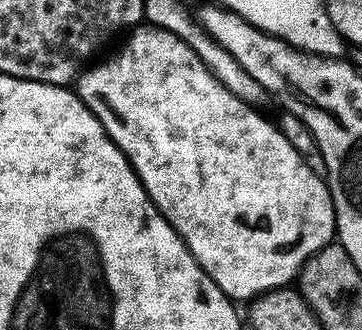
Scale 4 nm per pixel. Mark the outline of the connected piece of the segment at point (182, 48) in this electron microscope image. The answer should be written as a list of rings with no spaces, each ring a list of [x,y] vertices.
[[[136,28],[122,42],[122,44],[124,43],[123,50],[116,57],[92,64],[78,78],[77,92],[79,98],[91,108],[95,118],[101,122],[105,131],[113,139],[115,146],[126,155],[132,169],[139,176],[139,180],[143,182],[143,190],[146,191],[147,198],[158,207],[160,215],[170,223],[173,231],[177,231],[177,235],[185,243],[185,247],[189,247],[193,259],[197,259],[197,263],[205,271],[205,275],[209,275],[209,279],[213,279],[213,283],[217,283],[217,287],[221,287],[225,296],[231,298],[232,302],[235,303],[240,303],[239,301],[247,303],[262,296],[263,293],[270,292],[271,289],[282,289],[290,286],[298,278],[303,264],[317,251],[321,251],[325,246],[332,244],[333,238],[336,236],[335,208],[333,207],[331,192],[327,189],[326,180],[313,173],[307,166],[304,155],[295,149],[293,143],[286,137],[278,124],[270,125],[255,110],[255,107],[252,107],[237,95],[230,93],[203,66],[203,60],[182,39],[164,29],[143,28]]]

